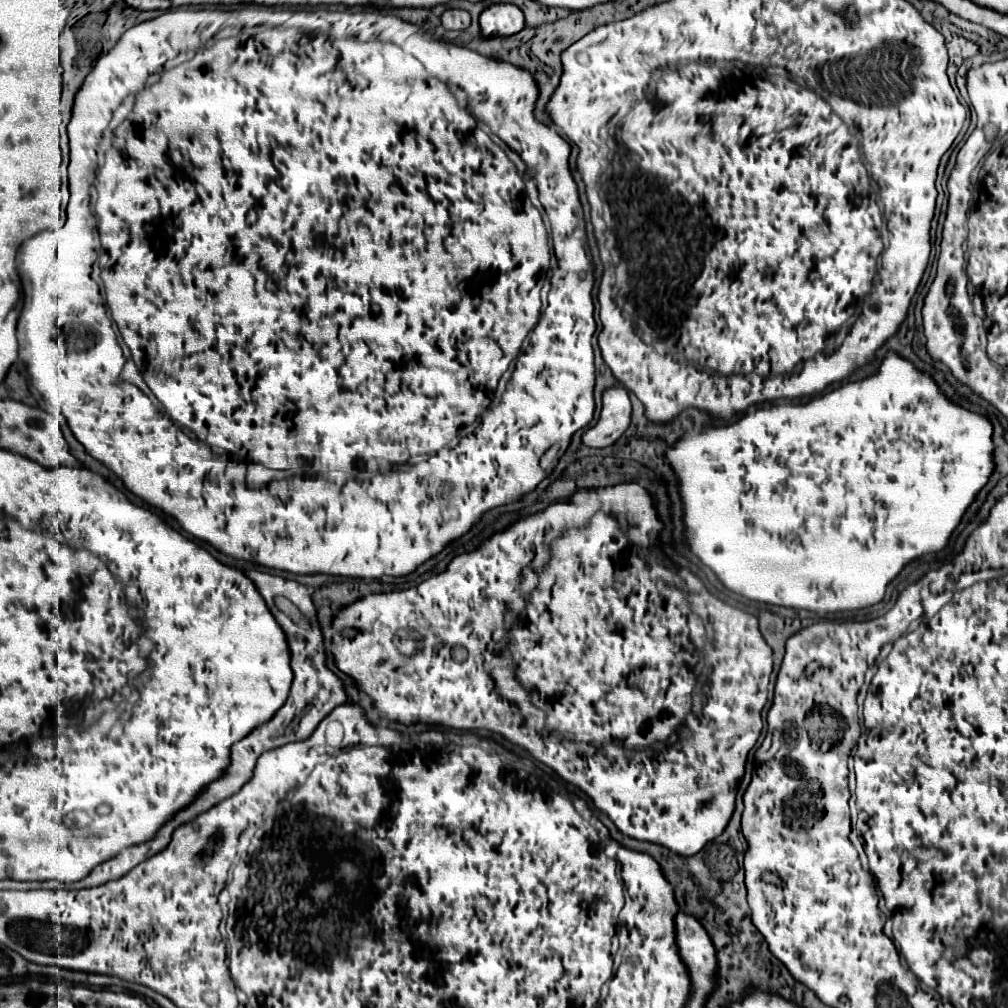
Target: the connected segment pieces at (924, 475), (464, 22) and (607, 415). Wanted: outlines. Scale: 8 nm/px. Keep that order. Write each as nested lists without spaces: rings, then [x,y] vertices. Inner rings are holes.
[[[890,351],[886,353],[880,371],[874,377],[866,377],[864,381],[858,381],[858,383],[844,383],[842,387],[822,397],[814,397],[808,403],[808,407],[788,405],[788,403],[758,407],[748,411],[740,421],[732,425],[724,425],[718,429],[704,429],[700,433],[696,433],[694,429],[686,431],[668,453],[668,459],[680,479],[680,495],[684,499],[684,513],[686,513],[684,521],[686,521],[688,545],[698,555],[698,559],[704,565],[708,565],[730,591],[762,603],[808,609],[814,613],[820,613],[820,611],[836,613],[836,611],[862,609],[878,603],[886,593],[886,585],[902,571],[906,563],[910,563],[918,555],[936,553],[946,547],[964,511],[974,501],[976,493],[986,485],[994,469],[992,453],[994,453],[992,423],[982,415],[976,415],[964,407],[950,403],[940,393],[932,377],[928,377],[926,373],[920,373],[910,361]]]
[[[448,9],[440,19],[442,19],[442,27],[448,31],[462,31],[470,27],[470,13],[462,9]]]
[[[620,385],[608,387],[602,395],[600,419],[592,429],[586,429],[582,433],[582,443],[594,449],[602,449],[616,443],[616,439],[630,425],[630,411],[632,405],[628,399],[628,391]]]

